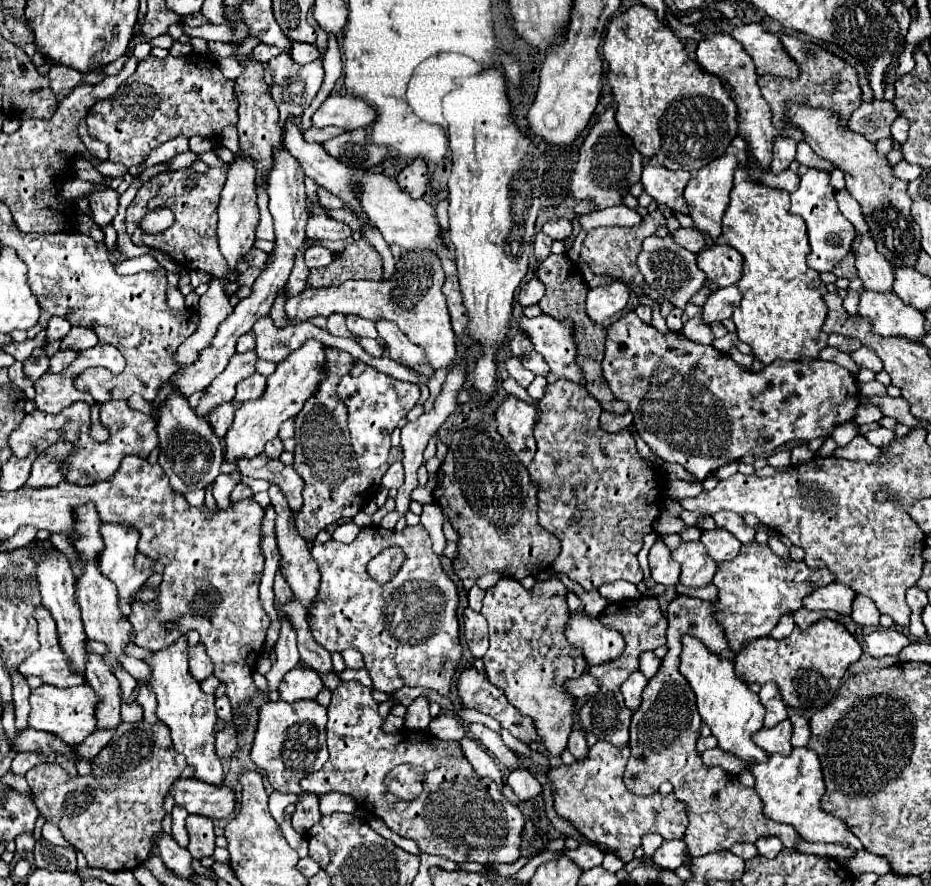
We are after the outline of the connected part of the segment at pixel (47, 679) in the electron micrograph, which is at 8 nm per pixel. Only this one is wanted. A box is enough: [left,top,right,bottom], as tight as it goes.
[19,608,79,688]

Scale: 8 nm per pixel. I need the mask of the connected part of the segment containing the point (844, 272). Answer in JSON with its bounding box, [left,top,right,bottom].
[833,250,857,278]

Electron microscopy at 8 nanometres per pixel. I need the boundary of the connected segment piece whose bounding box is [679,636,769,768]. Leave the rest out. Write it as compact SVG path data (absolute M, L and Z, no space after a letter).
M685 636L679 670L689 680L697 696L697 710L703 722L711 728L711 734L717 738L717 746L725 752L735 754L747 764L747 768L759 762L767 762L769 754L751 740L753 734L763 728L763 706L759 702L759 696L753 694L749 686L741 682L741 678L737 678L733 672L733 662L711 654L697 638Z

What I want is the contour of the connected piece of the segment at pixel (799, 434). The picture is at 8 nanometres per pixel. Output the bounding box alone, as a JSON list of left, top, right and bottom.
[603,312,859,482]

